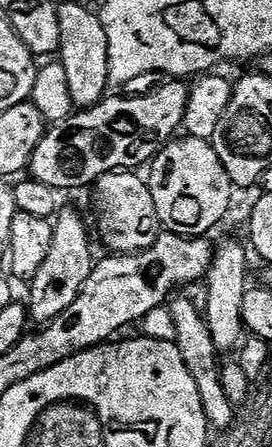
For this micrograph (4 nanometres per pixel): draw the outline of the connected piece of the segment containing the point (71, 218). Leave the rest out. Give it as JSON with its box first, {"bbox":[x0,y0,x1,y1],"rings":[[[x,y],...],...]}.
{"bbox":[27,209,95,324],"rings":[[[58,209],[53,222],[51,249],[47,251],[47,260],[43,260],[39,272],[35,272],[35,276],[28,283],[27,309],[30,319],[34,323],[44,324],[55,320],[59,312],[67,312],[67,308],[75,304],[75,296],[79,296],[83,284],[87,284],[87,276],[91,276],[94,265],[95,257],[93,258],[93,246],[89,243],[89,230],[85,227],[80,212]]]}

